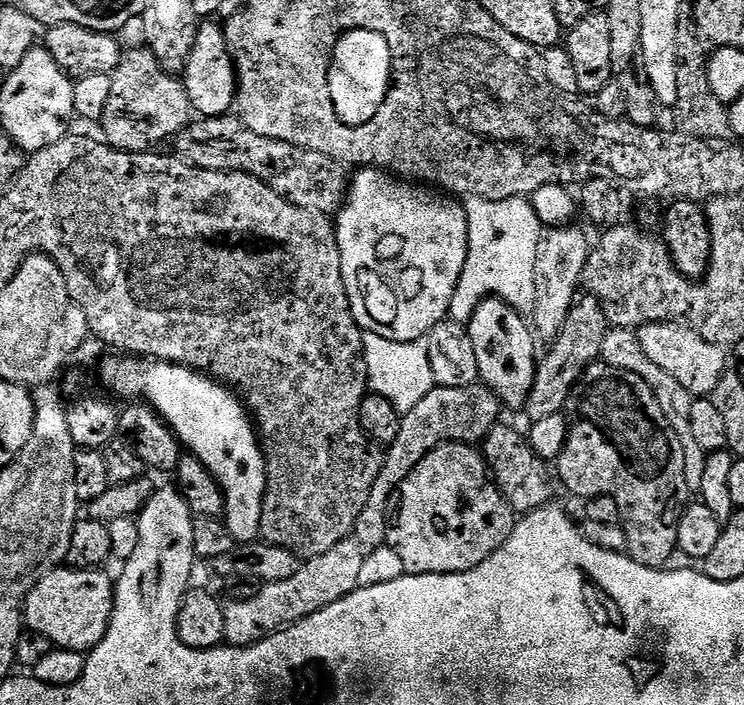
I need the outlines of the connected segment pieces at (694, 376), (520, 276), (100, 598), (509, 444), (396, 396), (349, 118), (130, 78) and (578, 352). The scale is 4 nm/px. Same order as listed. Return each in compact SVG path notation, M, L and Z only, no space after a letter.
M643 324L638 329L638 335L642 350L646 350L654 366L666 370L666 374L670 374L670 378L674 378L685 393L693 392L693 397L707 397L714 386L718 386L718 378L722 378L726 371L725 349L721 345L711 344L692 328L685 328L682 324Z
M472 208L468 215L468 257L448 316L467 325L481 300L504 300L524 314L534 306L534 266L542 225L534 208Z
M61 566L48 572L36 583L34 590L30 590L24 603L24 623L31 631L46 634L46 638L50 638L50 642L55 647L87 653L97 648L102 638L106 638L106 630L112 624L112 607L115 601L116 590L113 577L108 577L104 570Z
M498 422L484 435L482 455L491 479L504 495L504 501L513 513L527 514L542 508L553 499L552 480L548 477L549 465L532 449L529 437L505 422Z
M364 332L364 361L368 367L369 389L390 401L402 414L414 410L414 406L418 406L418 402L422 402L422 398L426 398L426 394L430 394L433 390L434 374L430 370L428 346L424 340L394 342L373 332Z
M349 29L337 41L329 61L328 85L336 116L346 125L365 124L378 112L389 88L392 51L384 35Z
M147 46L132 48L123 53L118 66L110 73L110 99L106 101L106 114L102 121L103 139L117 152L147 152L155 149L163 140L171 141L193 119L192 103L184 89L183 79L162 70L158 58Z
M584 294L572 305L565 324L561 326L559 336L551 341L548 353L539 357L536 365L536 377L528 395L526 413L529 421L535 422L542 418L550 418L550 414L561 414L565 411L564 403L568 395L580 383L580 376L594 363L600 360L602 338L606 338L609 330L608 319L598 298L591 294Z

